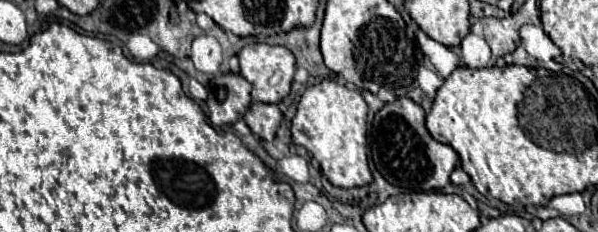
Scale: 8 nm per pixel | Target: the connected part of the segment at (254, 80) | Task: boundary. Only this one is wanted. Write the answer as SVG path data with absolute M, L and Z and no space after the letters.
M248 44L238 52L238 60L240 60L240 74L252 84L252 102L276 104L290 92L296 60L288 48L270 44Z

